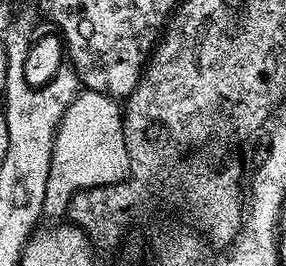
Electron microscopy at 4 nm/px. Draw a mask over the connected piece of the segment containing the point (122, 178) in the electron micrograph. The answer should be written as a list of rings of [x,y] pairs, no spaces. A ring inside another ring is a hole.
[[[81,91],[57,126],[56,141],[52,147],[52,179],[48,182],[49,192],[43,199],[43,219],[58,222],[67,217],[69,205],[52,204],[52,192],[75,197],[78,190],[85,186],[123,184],[129,179],[128,171],[133,171],[133,168],[124,141],[121,105],[113,97],[104,96],[101,92]]]

